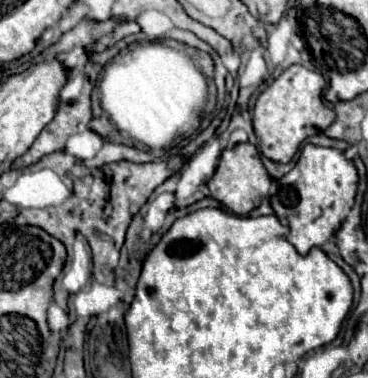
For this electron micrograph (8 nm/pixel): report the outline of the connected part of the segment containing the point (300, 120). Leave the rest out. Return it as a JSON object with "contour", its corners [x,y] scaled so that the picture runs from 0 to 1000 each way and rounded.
{"contour":[[[791,172],[698,257],[688,288],[688,341],[704,394],[726,421],[785,431],[813,399],[823,368],[878,352],[910,320],[910,294],[878,278],[878,235],[883,209],[872,193],[840,188],[823,172]]]}

